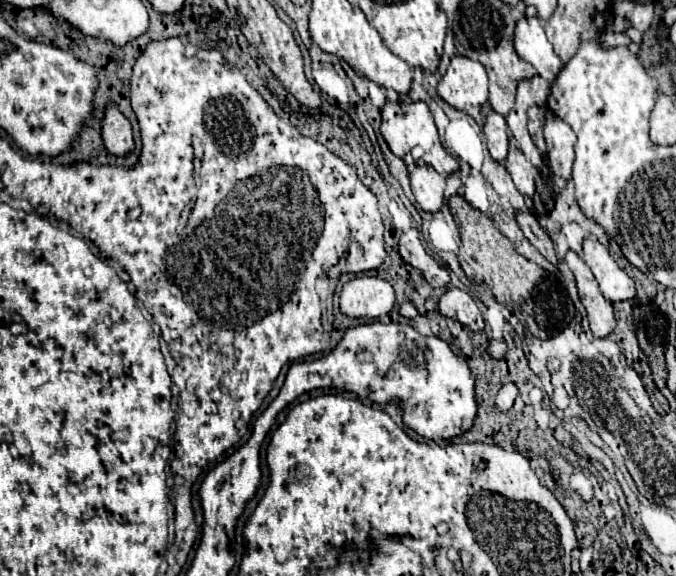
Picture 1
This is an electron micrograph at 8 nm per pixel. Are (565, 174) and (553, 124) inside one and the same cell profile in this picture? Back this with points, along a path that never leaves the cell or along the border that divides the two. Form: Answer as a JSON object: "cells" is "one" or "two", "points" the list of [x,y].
{"cells":"one","points":[[565,171]]}

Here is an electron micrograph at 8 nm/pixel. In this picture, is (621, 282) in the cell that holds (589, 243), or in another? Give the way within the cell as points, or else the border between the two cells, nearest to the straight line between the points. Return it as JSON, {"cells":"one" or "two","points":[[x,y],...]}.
{"cells":"one","points":[[595,255]]}

